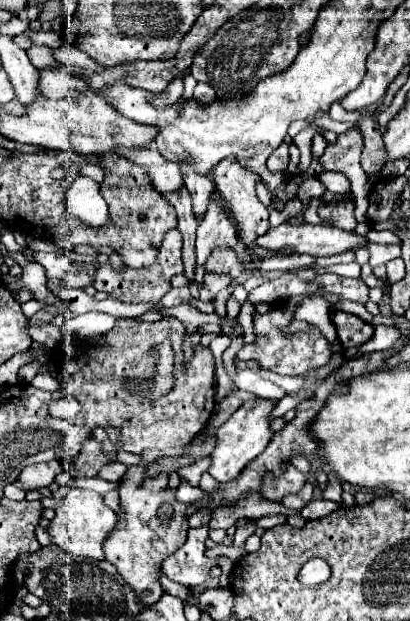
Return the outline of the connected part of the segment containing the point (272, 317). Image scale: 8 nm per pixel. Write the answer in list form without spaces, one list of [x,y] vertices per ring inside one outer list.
[[[293,297],[287,301],[287,307],[273,307],[269,313],[255,313],[253,323],[255,323],[255,335],[257,339],[249,345],[243,345],[243,349],[237,353],[239,359],[249,361],[255,359],[259,361],[259,365],[263,369],[269,369],[273,373],[279,375],[305,375],[313,369],[319,369],[321,365],[325,365],[331,359],[331,351],[329,351],[329,341],[321,335],[321,331],[317,327],[313,327],[311,331],[301,331],[295,335],[283,335],[281,327],[289,325],[293,319],[293,309],[297,307],[297,303],[301,301],[301,297]]]

